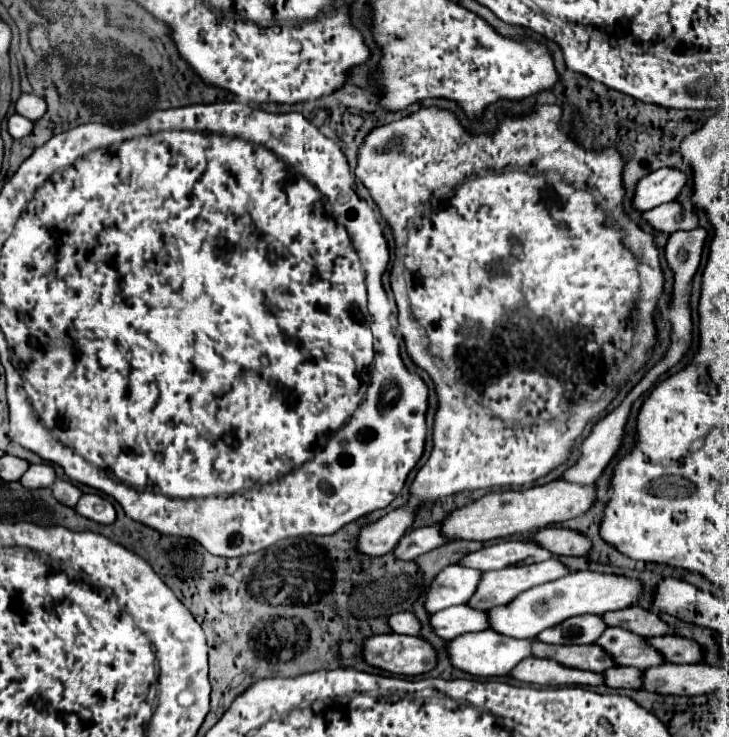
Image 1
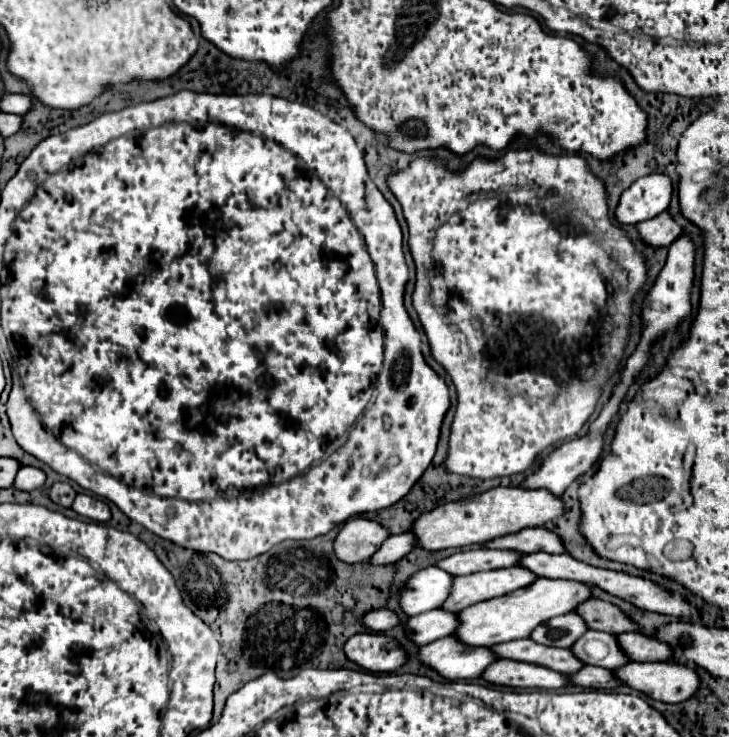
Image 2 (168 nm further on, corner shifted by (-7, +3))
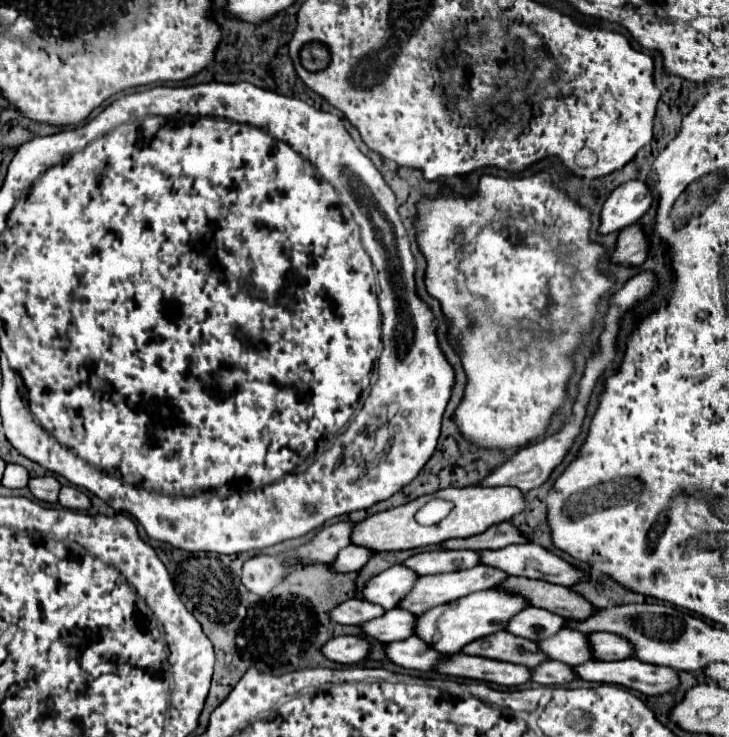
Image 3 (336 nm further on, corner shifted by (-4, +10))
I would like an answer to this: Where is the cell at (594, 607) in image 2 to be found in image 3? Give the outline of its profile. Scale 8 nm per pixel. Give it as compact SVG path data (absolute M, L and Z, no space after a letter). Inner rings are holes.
M508 577L502 583L504 589L522 593L524 597L530 599L530 605L548 609L552 613L562 615L564 619L568 617L570 621L582 621L588 619L596 607L584 599L580 593L576 593L570 587L562 585L552 585L546 581L536 581L536 579L526 579L526 577Z

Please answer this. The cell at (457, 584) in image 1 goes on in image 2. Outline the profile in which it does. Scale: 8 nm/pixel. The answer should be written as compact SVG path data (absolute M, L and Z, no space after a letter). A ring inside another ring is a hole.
M427 566L415 572L403 586L399 596L399 606L405 614L421 614L439 608L447 598L451 586L451 574L441 572L441 568Z

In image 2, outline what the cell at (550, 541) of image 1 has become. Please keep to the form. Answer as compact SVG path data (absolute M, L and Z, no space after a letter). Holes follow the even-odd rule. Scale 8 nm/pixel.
M531 528L531 530L507 534L493 542L485 542L483 546L493 550L515 550L525 554L531 554L531 552L561 554L563 552L563 544L559 544L559 538L553 536L553 532L547 532L545 528Z

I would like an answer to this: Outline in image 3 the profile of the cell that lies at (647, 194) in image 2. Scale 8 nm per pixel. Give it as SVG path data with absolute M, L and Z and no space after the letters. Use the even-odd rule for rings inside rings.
M626 181L612 191L602 207L600 233L622 231L624 227L636 223L652 205L652 191L644 181Z

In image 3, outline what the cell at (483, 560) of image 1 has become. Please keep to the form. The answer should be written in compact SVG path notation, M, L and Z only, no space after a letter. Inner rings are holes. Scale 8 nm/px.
M434 549L412 555L404 561L406 567L416 571L418 575L434 575L434 573L450 573L460 569L470 569L480 563L480 551L452 551L452 549Z

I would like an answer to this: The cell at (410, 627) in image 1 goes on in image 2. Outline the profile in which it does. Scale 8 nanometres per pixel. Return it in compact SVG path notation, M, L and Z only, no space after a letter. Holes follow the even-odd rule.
M379 608L373 612L365 612L361 618L361 624L371 632L385 632L385 630L397 626L399 618L395 612L387 610L387 608Z

